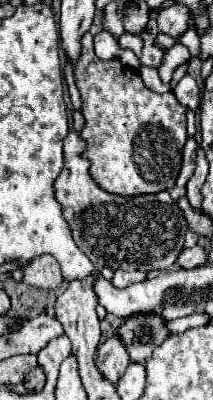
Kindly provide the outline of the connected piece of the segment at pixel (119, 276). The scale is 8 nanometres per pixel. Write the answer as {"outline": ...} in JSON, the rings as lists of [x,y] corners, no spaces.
{"outline":[[[117,270],[115,272],[115,276],[113,276],[113,280],[111,280],[111,284],[115,286],[115,288],[127,288],[127,286],[131,286],[133,282],[141,282],[141,280],[145,280],[145,274],[143,272],[123,272],[123,270]]]}

